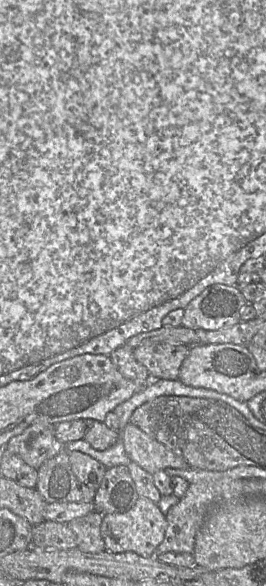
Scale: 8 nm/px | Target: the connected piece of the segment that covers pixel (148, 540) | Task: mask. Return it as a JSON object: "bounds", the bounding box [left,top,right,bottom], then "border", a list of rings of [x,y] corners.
{"bounds":[101,496,166,557],"border":[[[139,496],[135,505],[128,511],[103,515],[101,536],[105,543],[105,551],[134,552],[142,557],[153,557],[164,539],[166,529],[166,516],[159,506],[150,499]]]}

